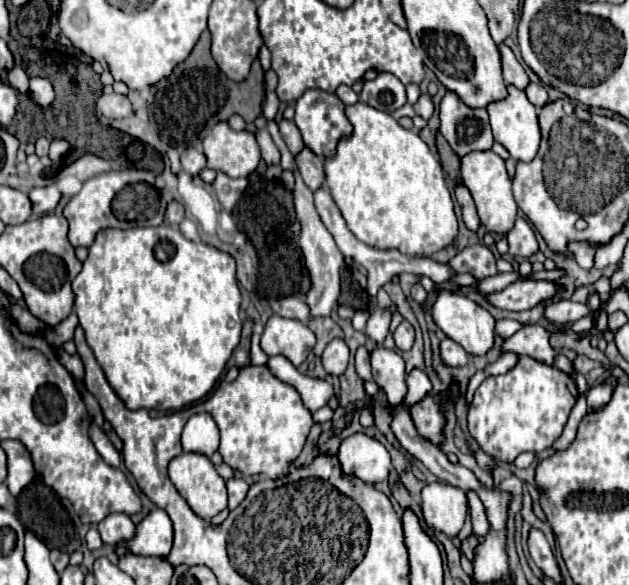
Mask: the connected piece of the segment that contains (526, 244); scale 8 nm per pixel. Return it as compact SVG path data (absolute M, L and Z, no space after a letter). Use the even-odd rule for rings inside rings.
M522 218L516 220L514 228L506 236L508 236L508 244L510 244L508 252L512 256L528 258L528 256L532 256L538 250L538 242L536 242L536 236L532 232L532 226L526 220L522 220Z

